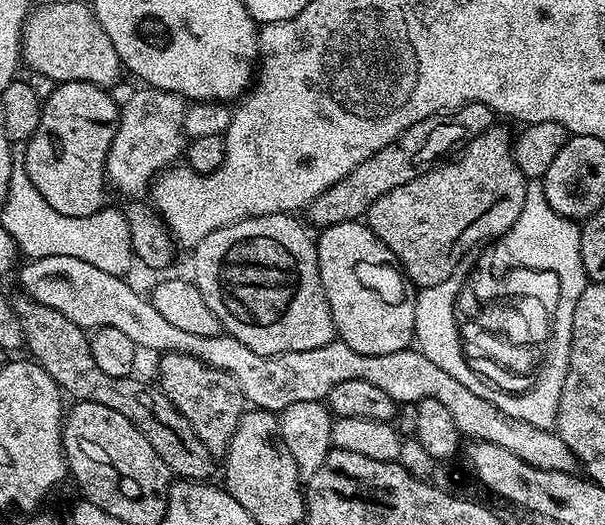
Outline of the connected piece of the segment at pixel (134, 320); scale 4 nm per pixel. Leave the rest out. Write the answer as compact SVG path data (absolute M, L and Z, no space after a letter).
M41 257L32 259L25 264L27 265L23 269L21 269L22 267L18 269L18 272L20 271L19 284L27 291L24 293L30 299L41 302L41 306L49 306L53 310L65 314L65 318L69 318L69 322L73 322L78 328L84 330L117 326L117 330L122 330L128 338L133 338L136 349L148 348L149 351L155 352L154 354L184 352L217 370L225 370L225 374L233 374L237 386L241 386L243 397L247 400L248 405L264 408L266 412L281 413L285 410L285 406L293 406L293 402L326 401L327 395L331 393L331 388L338 386L341 382L369 382L372 386L385 390L385 394L389 394L389 398L393 398L396 405L399 406L404 404L417 405L425 398L434 398L435 401L441 402L441 406L445 406L445 410L449 410L453 422L457 422L460 437L466 438L468 441L493 442L493 446L502 446L503 449L509 450L512 454L517 454L517 458L521 458L521 462L529 462L529 466L537 466L541 470L557 470L558 472L570 472L572 474L580 471L579 459L575 457L573 450L569 450L569 446L565 446L565 442L560 438L558 432L550 428L538 428L518 415L503 412L499 406L491 404L481 394L473 394L473 390L469 390L469 386L461 386L461 382L457 382L457 378L453 378L453 374L441 370L441 366L437 366L434 362L429 362L429 358L425 358L423 353L414 347L397 350L397 354L357 354L357 350L345 346L342 340L336 338L330 344L317 346L317 350L293 350L292 352L266 356L265 354L257 354L257 350L249 350L249 346L245 346L245 342L226 334L202 336L201 334L189 334L185 330L179 329L178 326L173 326L151 305L150 299L144 293L142 296L137 289L130 288L124 277L114 277L113 274L107 274L104 270L99 270L97 266L90 265L89 262L79 258Z

